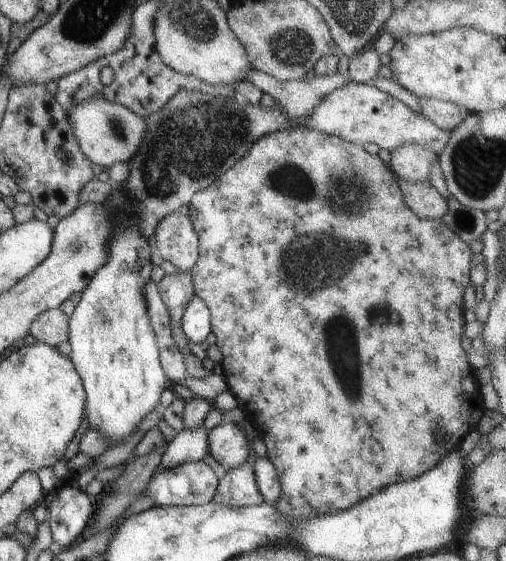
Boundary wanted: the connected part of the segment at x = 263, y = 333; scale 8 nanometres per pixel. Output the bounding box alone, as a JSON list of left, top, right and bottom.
[187,128,486,518]

